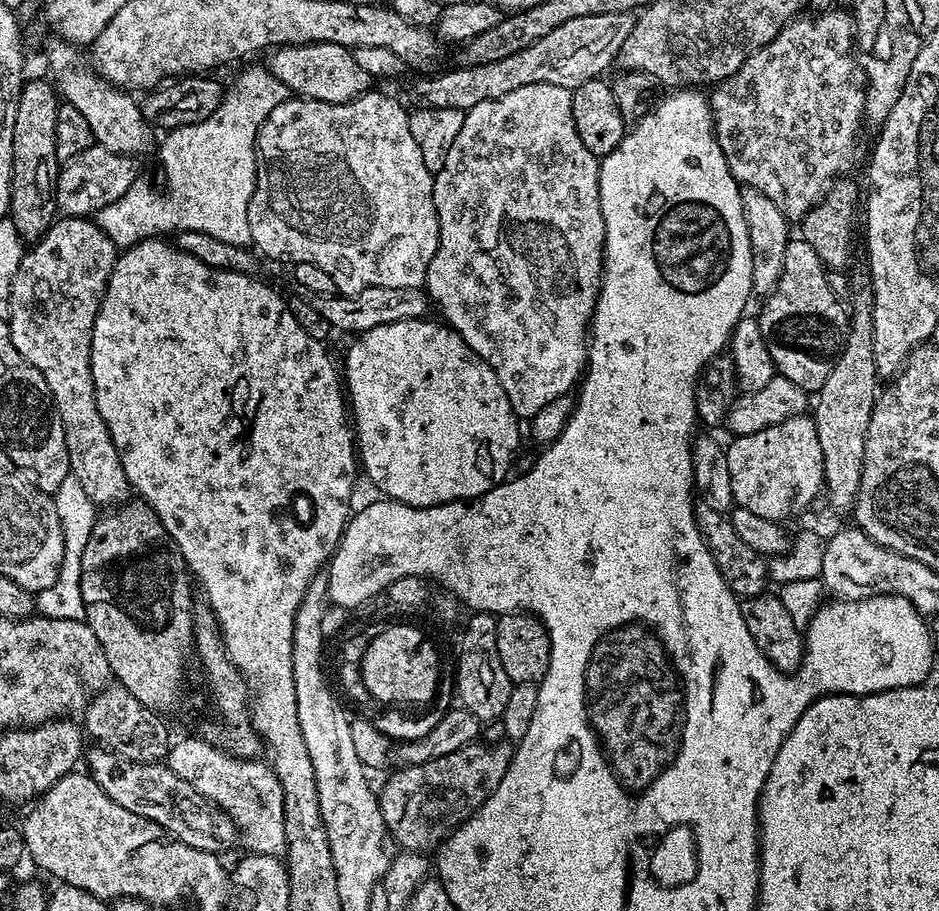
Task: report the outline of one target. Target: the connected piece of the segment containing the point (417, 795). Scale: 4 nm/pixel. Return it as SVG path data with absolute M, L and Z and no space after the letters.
M473 742L432 761L399 767L400 770L396 771L378 792L383 820L393 840L401 849L406 850L430 852L439 847L454 829L464 824L469 816L484 804L490 793L497 788L509 768L513 751L513 747L506 742L492 745Z

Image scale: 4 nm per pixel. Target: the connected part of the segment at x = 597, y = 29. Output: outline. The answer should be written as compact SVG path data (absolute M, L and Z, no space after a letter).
M632 12L590 14L588 17L576 17L562 22L545 37L538 38L532 45L508 58L485 65L450 67L449 72L441 76L428 74L412 88L407 103L421 108L441 108L464 112L478 106L478 102L490 102L518 90L518 86L535 84L553 84L563 88L575 89L583 83L603 77L608 67L616 64L618 50L626 42L634 26L636 16Z

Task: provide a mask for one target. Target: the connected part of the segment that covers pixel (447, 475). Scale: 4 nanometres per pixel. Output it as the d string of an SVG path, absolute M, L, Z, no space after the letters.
M432 318L423 320L403 320L390 322L386 326L374 326L374 330L359 333L358 338L348 348L348 372L346 368L346 392L350 397L350 416L354 421L354 435L358 445L358 460L362 472L372 479L377 493L389 500L397 500L415 508L429 508L435 504L449 504L455 500L474 500L485 496L494 486L505 483L509 479L508 471L512 468L512 459L520 448L520 428L518 418L512 413L510 398L506 398L506 390L502 390L502 382L498 382L498 374L464 339L449 328L447 323L435 324Z

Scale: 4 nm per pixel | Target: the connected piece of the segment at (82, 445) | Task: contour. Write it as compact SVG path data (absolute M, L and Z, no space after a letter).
M57 219L48 227L48 233L35 241L21 258L12 282L7 317L8 329L14 346L18 346L18 354L22 354L22 358L26 358L26 362L30 362L30 366L37 368L42 378L46 378L64 427L71 475L82 484L85 493L97 506L116 506L130 496L130 485L122 470L118 450L110 438L110 430L98 410L92 381L92 331L117 255L118 249L110 242L108 235L91 219Z

